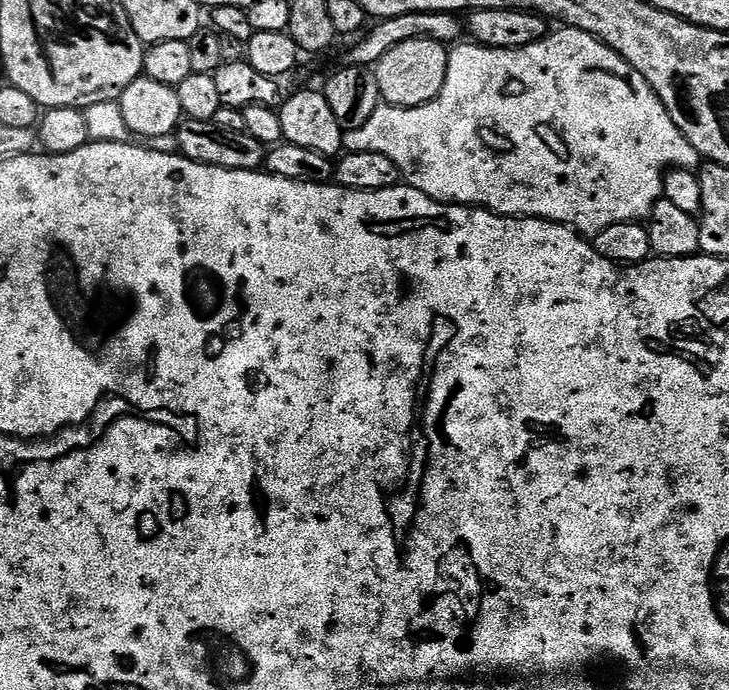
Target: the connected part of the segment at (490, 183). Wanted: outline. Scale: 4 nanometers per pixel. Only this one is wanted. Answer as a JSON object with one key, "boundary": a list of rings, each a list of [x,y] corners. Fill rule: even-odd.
{"boundary":[[[561,27],[559,31],[553,31],[545,40],[521,48],[484,48],[475,42],[457,43],[448,53],[448,73],[438,98],[417,108],[381,106],[374,110],[374,114],[370,114],[370,122],[366,122],[366,126],[358,126],[358,130],[344,133],[344,148],[349,152],[386,154],[386,158],[390,158],[390,162],[398,166],[401,177],[411,187],[444,204],[486,208],[500,216],[533,216],[539,220],[553,220],[556,224],[575,228],[585,238],[597,236],[602,230],[606,230],[606,226],[614,226],[618,222],[643,221],[652,212],[656,201],[661,199],[664,173],[669,168],[695,169],[702,158],[694,150],[694,146],[690,146],[682,130],[678,130],[666,106],[660,101],[658,94],[654,94],[646,78],[638,74],[638,70],[629,66],[613,48],[582,30]]]}

